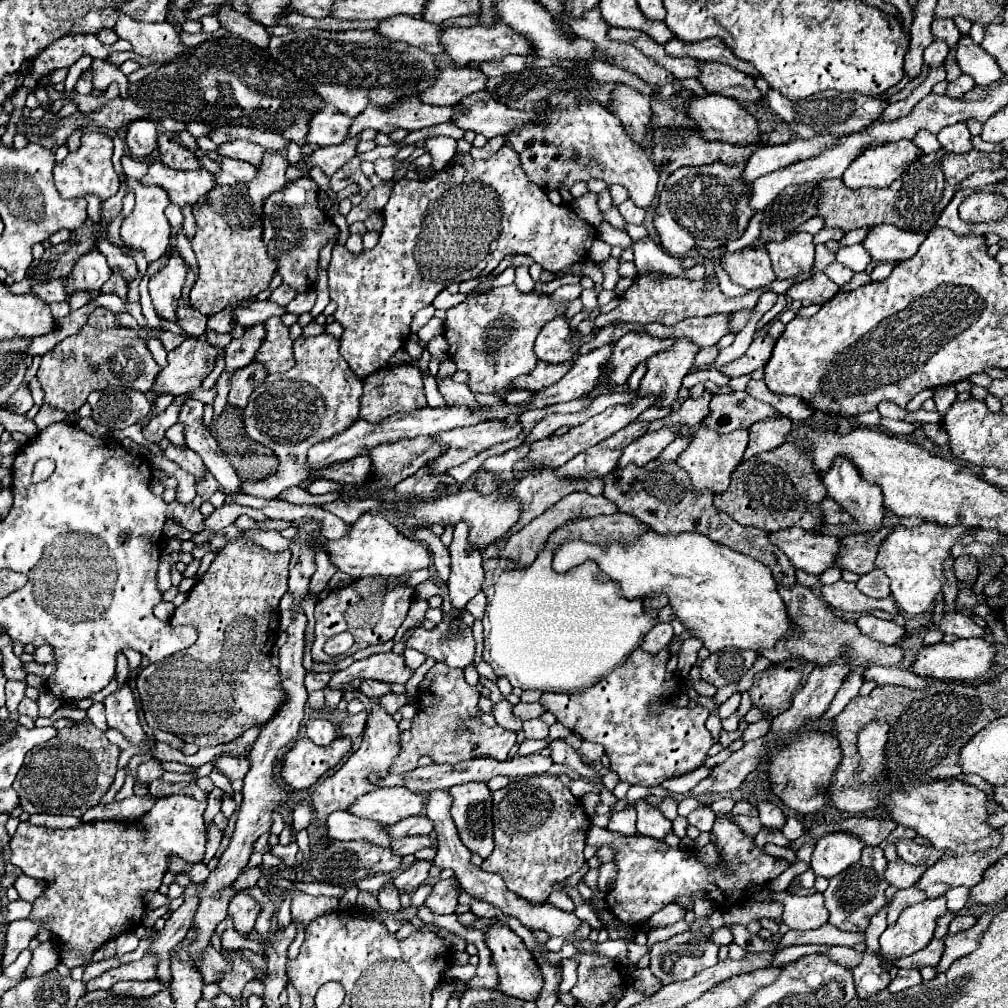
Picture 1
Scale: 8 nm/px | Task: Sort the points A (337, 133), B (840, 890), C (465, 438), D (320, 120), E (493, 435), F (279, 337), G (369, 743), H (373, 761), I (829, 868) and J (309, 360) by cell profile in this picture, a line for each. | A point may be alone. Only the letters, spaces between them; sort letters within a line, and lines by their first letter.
A D
B
C E
F
G H
I
J

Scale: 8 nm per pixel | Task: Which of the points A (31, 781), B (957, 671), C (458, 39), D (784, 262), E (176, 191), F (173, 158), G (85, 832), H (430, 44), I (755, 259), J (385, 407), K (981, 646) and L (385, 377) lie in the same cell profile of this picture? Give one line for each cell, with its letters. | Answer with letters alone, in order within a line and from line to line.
A
B K
C
D
E
F
G
H
I
J L

